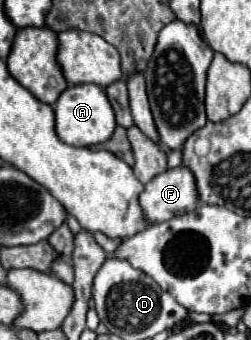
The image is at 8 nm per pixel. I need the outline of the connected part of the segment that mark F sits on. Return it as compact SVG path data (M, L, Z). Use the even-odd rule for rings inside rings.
M186 167L168 169L156 175L140 193L140 207L150 225L188 213L196 209L198 203L196 181Z

